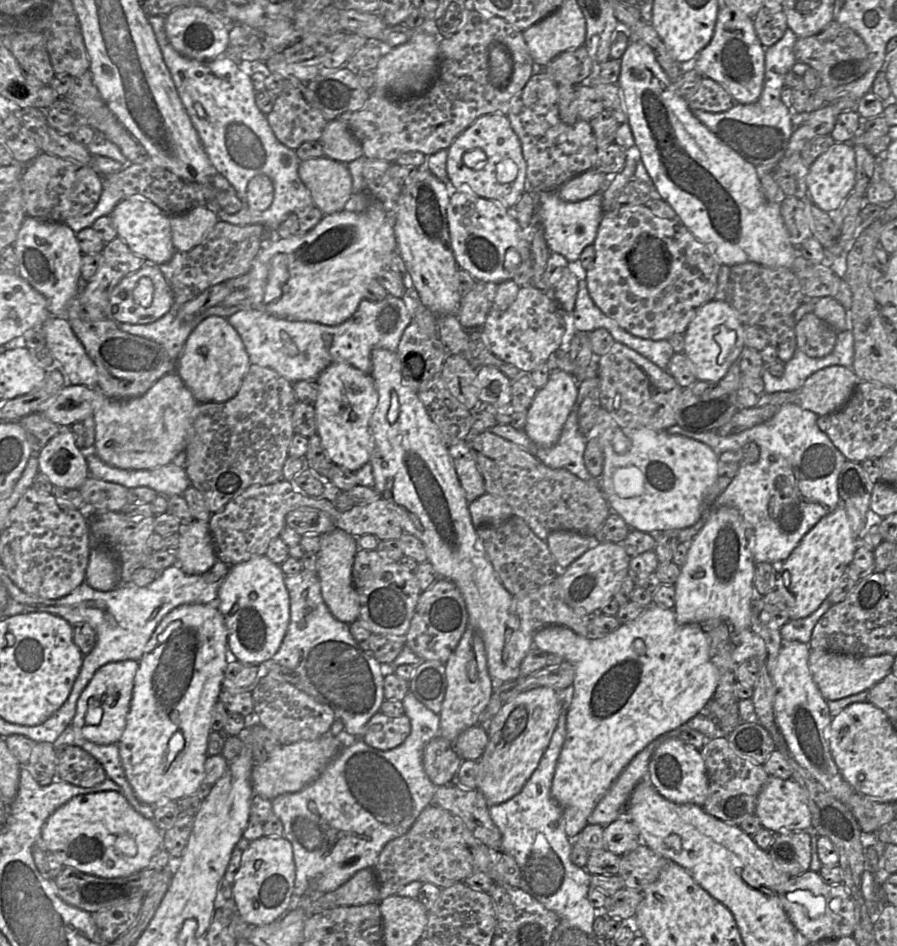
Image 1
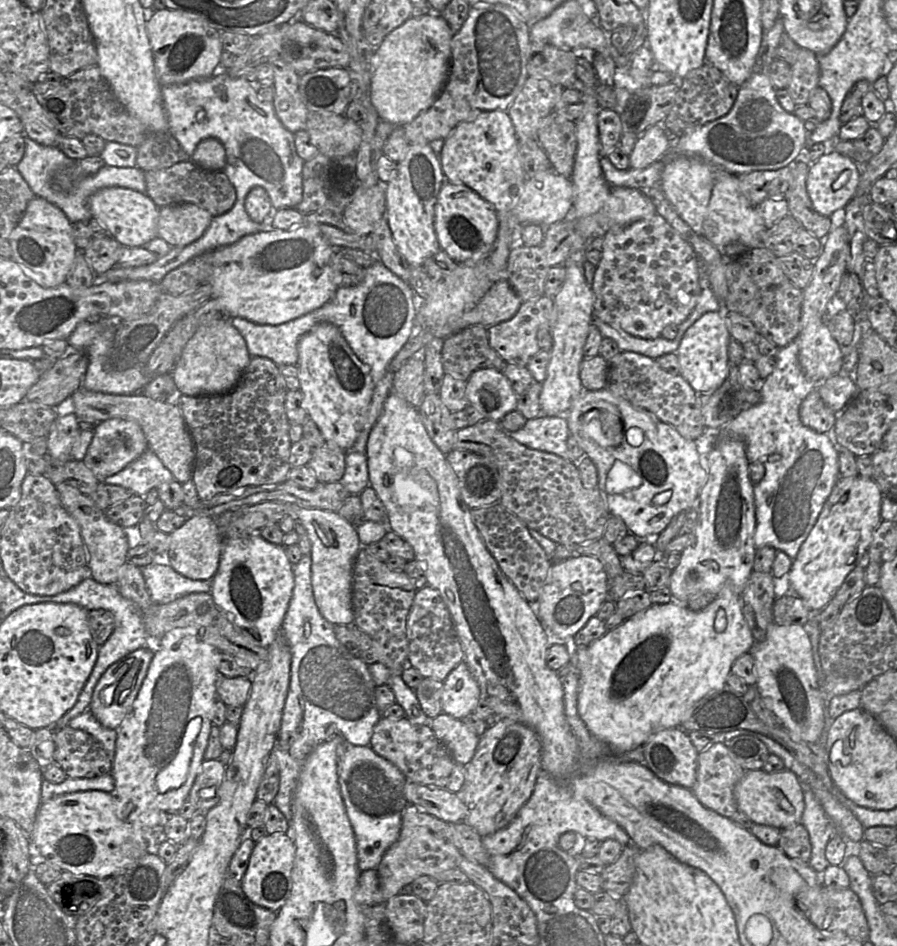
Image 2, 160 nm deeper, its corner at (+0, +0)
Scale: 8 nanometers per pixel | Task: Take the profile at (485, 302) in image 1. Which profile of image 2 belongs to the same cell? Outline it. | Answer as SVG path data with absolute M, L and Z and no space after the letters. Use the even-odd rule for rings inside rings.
M494 110L494 111L482 111L479 114L475 115L469 120L463 121L459 123L451 132L451 134L444 139L444 145L440 154L440 162L442 166L443 173L445 175L446 181L450 181L455 184L462 184L466 185L472 190L474 190L476 193L478 193L482 198L484 198L486 201L490 202L498 214L498 229L499 229L499 218L500 213L510 213L510 211L516 206L520 192L522 189L522 186L525 181L525 172L524 167L521 161L520 151L519 151L519 139L516 135L516 131L514 128L514 125L512 123L512 120L508 114L507 111L501 111L501 110Z

